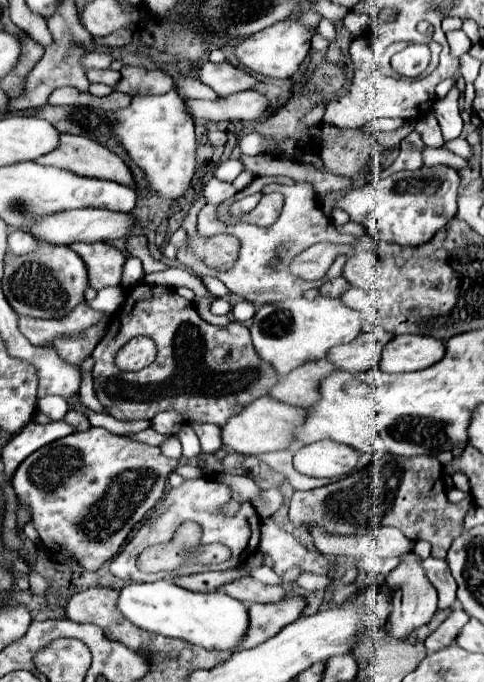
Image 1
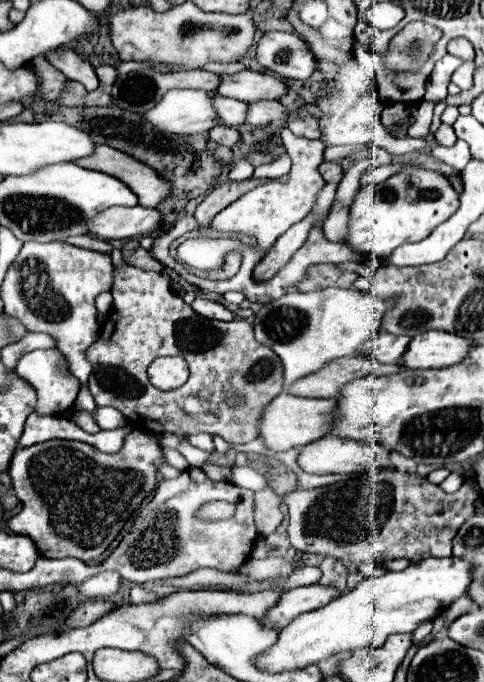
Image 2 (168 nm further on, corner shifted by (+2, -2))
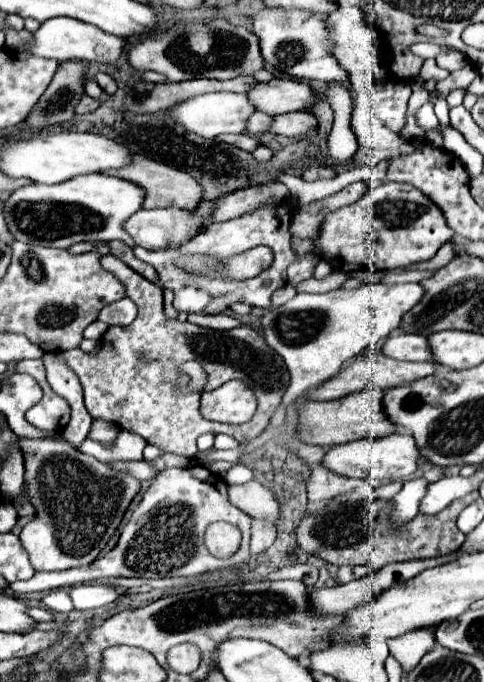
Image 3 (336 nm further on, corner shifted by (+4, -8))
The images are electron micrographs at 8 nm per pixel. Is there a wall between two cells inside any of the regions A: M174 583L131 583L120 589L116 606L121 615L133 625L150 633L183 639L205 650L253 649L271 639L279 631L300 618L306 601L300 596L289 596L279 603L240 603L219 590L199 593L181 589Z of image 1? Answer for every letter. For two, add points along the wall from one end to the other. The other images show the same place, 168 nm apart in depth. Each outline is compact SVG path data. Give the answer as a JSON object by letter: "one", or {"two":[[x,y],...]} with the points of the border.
{"A":{"two":[[249,605],[247,607],[249,619],[247,630],[235,647],[235,650]]}}

